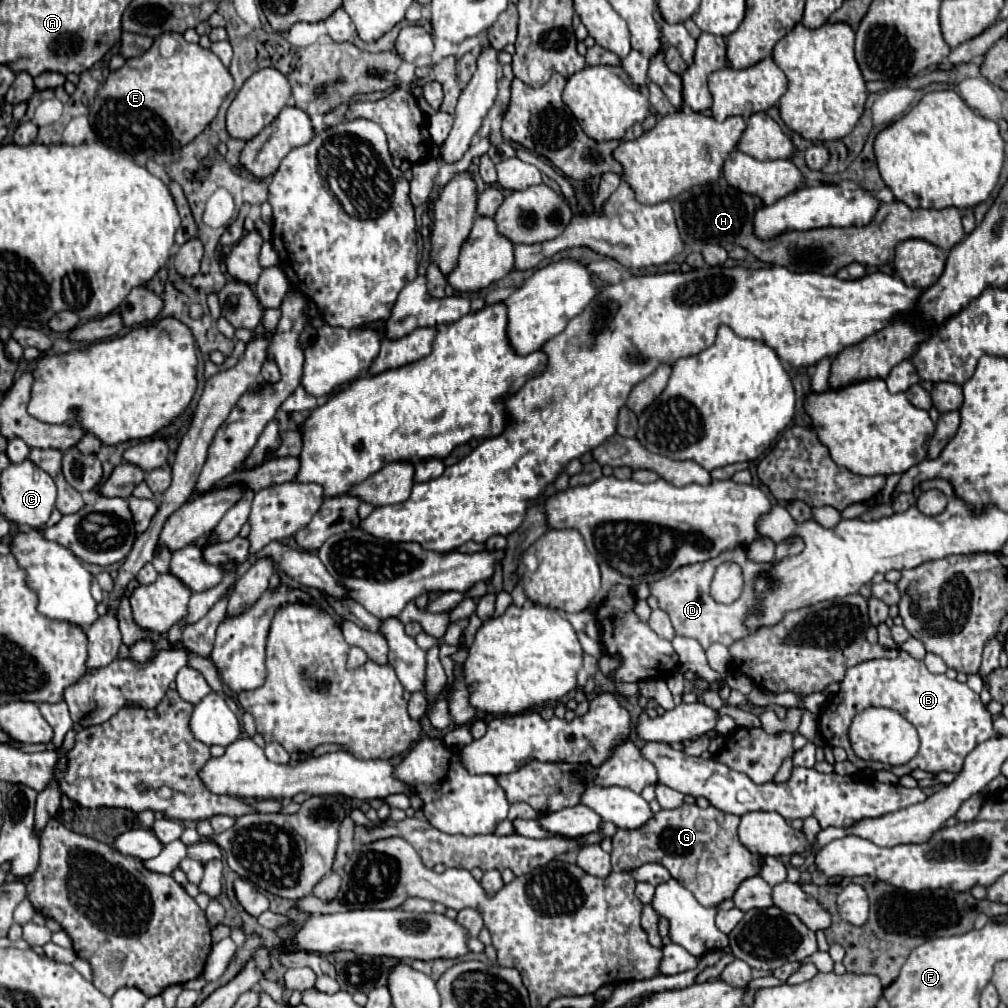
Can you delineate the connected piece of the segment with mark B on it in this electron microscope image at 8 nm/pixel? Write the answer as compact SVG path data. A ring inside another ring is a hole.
M900 652L896 658L880 658L880 660L868 660L868 662L862 662L854 668L848 668L846 670L846 676L840 684L840 692L836 696L830 698L830 706L826 710L828 714L822 714L820 716L820 732L822 732L822 738L830 744L830 746L842 746L848 754L848 760L854 762L858 768L871 768L872 770L892 770L892 772L901 777L905 774L910 774L912 770L928 770L928 772L954 772L958 774L962 770L962 762L964 758L984 740L996 736L994 728L992 728L992 716L990 712L984 708L984 704L980 702L980 696L976 692L972 692L966 684L960 684L958 680L948 680L944 674L932 674L928 672L928 668L924 666L924 662L920 660L914 660L910 658L910 654L906 652ZM866 708L890 708L898 714L902 714L910 724L916 726L918 730L918 736L920 736L920 750L918 754L902 764L902 766L890 766L884 765L881 762L866 762L862 758L858 758L850 746L850 738L848 738L848 728L850 728L850 722L854 720L854 716L858 716L862 710Z

